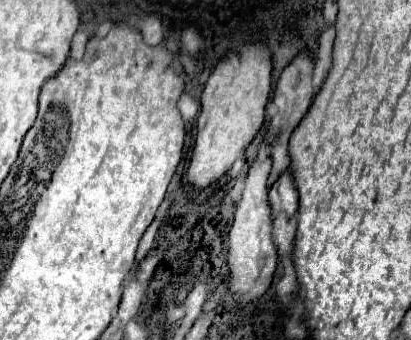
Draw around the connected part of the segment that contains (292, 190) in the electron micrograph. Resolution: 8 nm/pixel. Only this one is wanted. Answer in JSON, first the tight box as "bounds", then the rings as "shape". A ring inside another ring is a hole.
{"bounds":[268,171,298,219],"shape":[[[286,171],[274,183],[274,187],[268,193],[268,201],[272,203],[272,219],[276,219],[278,213],[286,213],[286,217],[292,219],[292,215],[298,209],[298,195],[296,195],[296,187],[290,171]]]}

